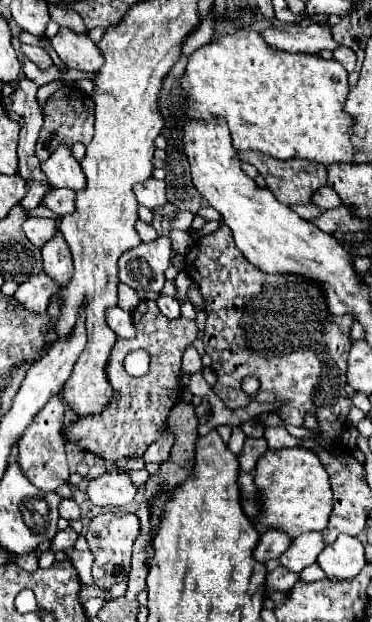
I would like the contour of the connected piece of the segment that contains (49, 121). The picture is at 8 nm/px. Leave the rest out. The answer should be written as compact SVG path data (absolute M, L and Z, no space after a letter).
M73 86L57 88L55 94L51 94L43 106L43 128L39 130L39 144L35 146L35 154L39 156L39 160L47 160L47 156L51 156L51 152L59 144L73 146L75 142L83 142L87 146L93 136L93 108L95 108L93 100L83 92L79 92L77 88Z

